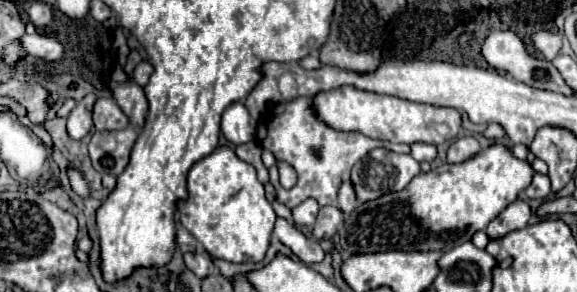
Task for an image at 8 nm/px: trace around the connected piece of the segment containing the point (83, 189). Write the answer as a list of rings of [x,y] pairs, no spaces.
[[[70,166],[66,172],[68,172],[68,178],[70,178],[72,190],[74,190],[78,196],[88,198],[88,196],[90,196],[90,188],[88,188],[88,180],[84,178],[84,174],[82,174],[78,168],[72,168],[72,166]]]

